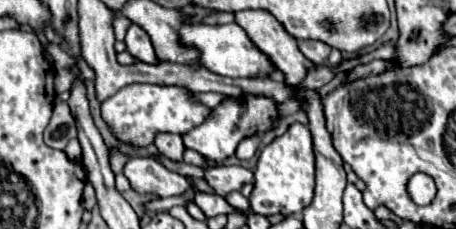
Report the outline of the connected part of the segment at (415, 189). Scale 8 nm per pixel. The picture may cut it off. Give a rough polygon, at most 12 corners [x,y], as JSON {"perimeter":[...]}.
{"perimeter":[[414,174],[408,194],[416,204],[428,204],[436,186],[426,174]]}

